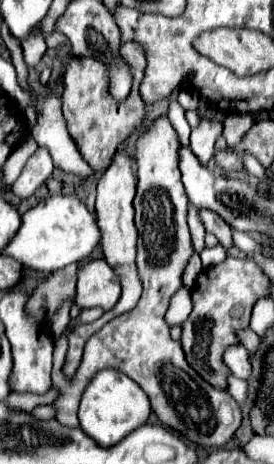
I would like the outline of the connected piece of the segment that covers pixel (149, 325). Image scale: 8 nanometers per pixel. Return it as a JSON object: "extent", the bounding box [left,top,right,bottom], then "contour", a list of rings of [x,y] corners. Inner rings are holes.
{"extent":[53,116,241,448],"contour":[[[157,116],[153,124],[147,126],[145,132],[139,136],[135,160],[139,182],[133,206],[135,226],[139,230],[137,270],[143,284],[143,294],[139,304],[131,312],[115,316],[89,338],[89,342],[85,344],[83,362],[73,382],[67,382],[62,369],[68,350],[69,333],[77,324],[97,320],[104,311],[100,307],[82,309],[80,315],[71,320],[65,333],[55,344],[53,352],[53,388],[59,392],[53,402],[57,410],[55,420],[63,426],[77,428],[77,408],[85,386],[99,370],[117,368],[131,376],[147,392],[153,412],[163,426],[177,430],[187,440],[203,448],[219,448],[225,446],[241,426],[241,408],[227,392],[215,390],[187,364],[181,342],[173,342],[173,338],[169,336],[169,324],[165,322],[169,300],[183,286],[181,276],[191,258],[191,236],[187,226],[189,202],[179,174],[179,136],[167,116]]]}

